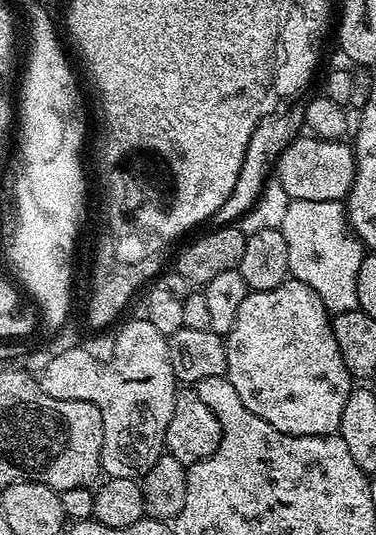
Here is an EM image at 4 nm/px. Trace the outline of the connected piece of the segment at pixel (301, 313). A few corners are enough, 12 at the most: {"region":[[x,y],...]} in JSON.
{"region":[[253,290],[225,335],[245,408],[338,431],[353,379],[321,296]]}

